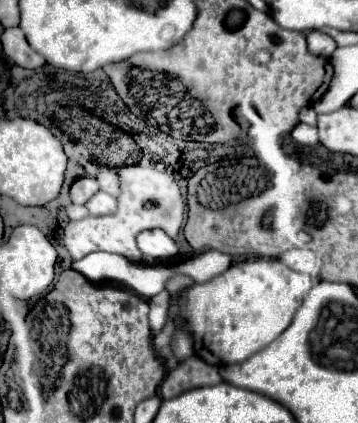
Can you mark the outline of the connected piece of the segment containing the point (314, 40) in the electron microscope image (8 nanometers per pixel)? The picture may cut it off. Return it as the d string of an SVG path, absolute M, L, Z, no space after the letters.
M310 31L306 35L306 41L308 41L308 49L316 55L322 55L322 57L330 57L336 49L336 43L332 37L328 37L326 33L322 31Z

